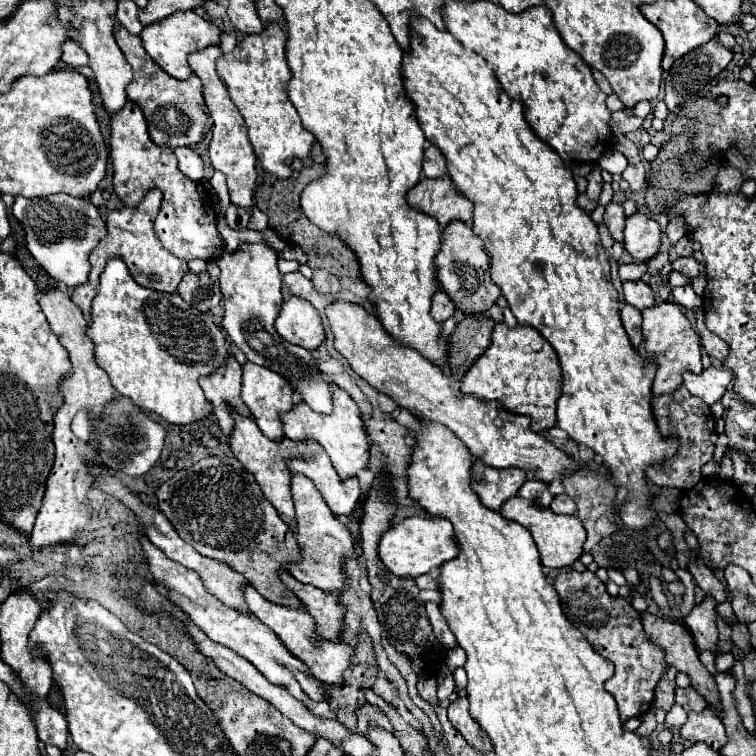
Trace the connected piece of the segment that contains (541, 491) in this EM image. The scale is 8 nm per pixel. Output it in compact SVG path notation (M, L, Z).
M527 480L523 484L523 488L519 490L519 496L527 498L527 500L533 500L533 502L537 502L541 506L549 506L551 500L553 500L547 484L545 482L539 482L539 480Z

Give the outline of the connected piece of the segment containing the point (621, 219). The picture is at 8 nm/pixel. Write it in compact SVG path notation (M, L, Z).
M611 202L607 206L607 212L605 212L605 220L603 220L613 236L613 240L617 242L623 242L623 228L625 228L625 214L623 214L623 206L621 204L615 204Z

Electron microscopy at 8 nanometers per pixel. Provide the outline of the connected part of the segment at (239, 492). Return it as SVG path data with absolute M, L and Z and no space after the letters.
M203 458L191 468L179 470L157 490L159 510L173 524L177 534L201 556L227 562L243 574L249 584L269 602L303 608L295 594L277 580L277 568L285 570L289 560L297 560L299 548L291 528L279 518L275 506L263 496L255 476L245 468L233 468L219 458Z

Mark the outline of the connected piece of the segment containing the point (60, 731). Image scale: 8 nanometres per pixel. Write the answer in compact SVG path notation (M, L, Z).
M35 700L31 704L31 710L35 712L35 726L39 740L43 744L57 746L63 754L67 748L67 724L65 716L57 710L53 710L45 700Z

